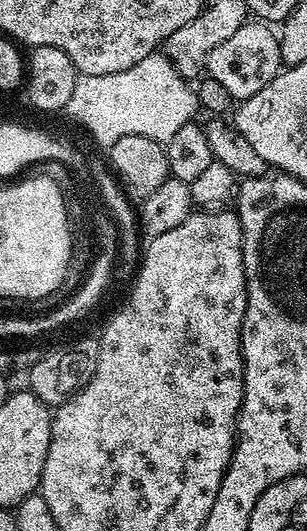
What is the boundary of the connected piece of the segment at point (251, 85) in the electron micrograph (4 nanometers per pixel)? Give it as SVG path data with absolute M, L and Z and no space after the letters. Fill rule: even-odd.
M247 20L228 40L213 48L205 64L205 73L220 80L220 84L224 84L236 100L256 96L256 92L260 92L260 88L264 88L264 84L268 84L283 69L278 40L279 35L273 25L261 20Z

